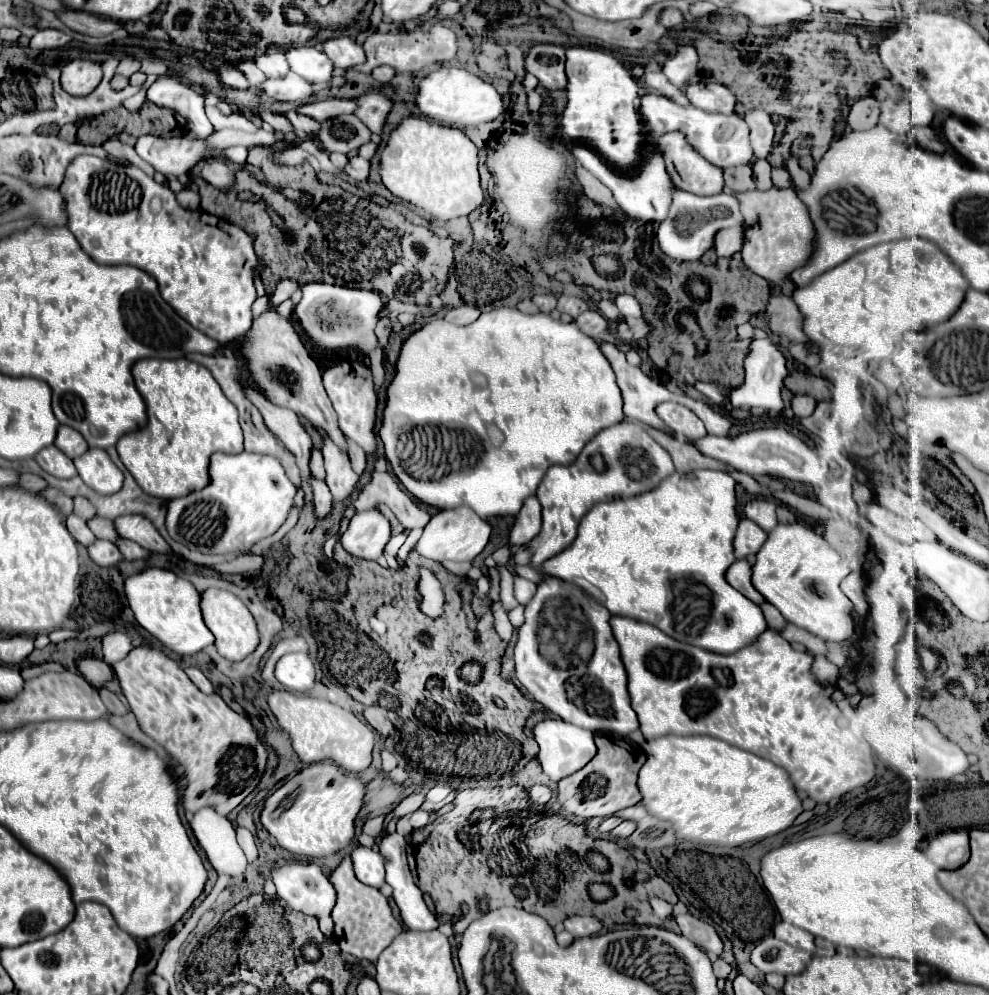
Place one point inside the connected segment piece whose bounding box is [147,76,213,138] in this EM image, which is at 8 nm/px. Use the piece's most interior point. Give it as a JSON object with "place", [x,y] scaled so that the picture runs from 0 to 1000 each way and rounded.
{"place":[171,92]}

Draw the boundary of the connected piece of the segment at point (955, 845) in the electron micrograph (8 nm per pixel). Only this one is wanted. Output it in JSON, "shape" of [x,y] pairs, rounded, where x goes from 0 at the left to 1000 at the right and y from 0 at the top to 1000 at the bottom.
{"shape":[[[960,834],[943,844],[939,844],[935,852],[935,860],[941,862],[941,866],[947,872],[966,874],[974,870],[980,862],[980,840],[978,834]]]}

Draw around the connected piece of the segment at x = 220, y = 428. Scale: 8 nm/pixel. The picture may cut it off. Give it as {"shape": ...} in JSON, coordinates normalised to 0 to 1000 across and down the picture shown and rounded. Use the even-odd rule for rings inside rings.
{"shape":[[[145,360],[132,368],[132,376],[149,406],[149,426],[120,440],[122,464],[149,496],[165,503],[207,490],[211,484],[211,458],[215,454],[240,456],[246,452],[238,408],[230,404],[209,370],[187,360]]]}

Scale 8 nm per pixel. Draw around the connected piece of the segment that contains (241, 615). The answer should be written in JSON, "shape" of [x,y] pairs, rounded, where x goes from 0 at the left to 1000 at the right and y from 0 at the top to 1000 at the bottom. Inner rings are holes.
{"shape":[[[209,591],[203,595],[203,617],[205,623],[209,627],[209,631],[215,635],[217,639],[217,649],[219,655],[234,663],[234,665],[242,665],[246,661],[250,661],[262,647],[262,635],[260,635],[260,627],[258,621],[254,619],[254,615],[250,613],[250,609],[234,595],[230,593],[221,593],[221,591]]]}

